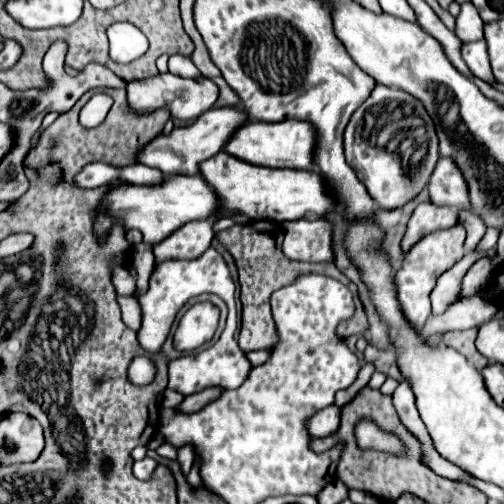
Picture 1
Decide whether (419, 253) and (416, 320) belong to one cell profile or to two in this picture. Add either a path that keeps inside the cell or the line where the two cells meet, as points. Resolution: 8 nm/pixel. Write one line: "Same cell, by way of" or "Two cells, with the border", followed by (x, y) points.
Same cell, by way of (418, 286)

